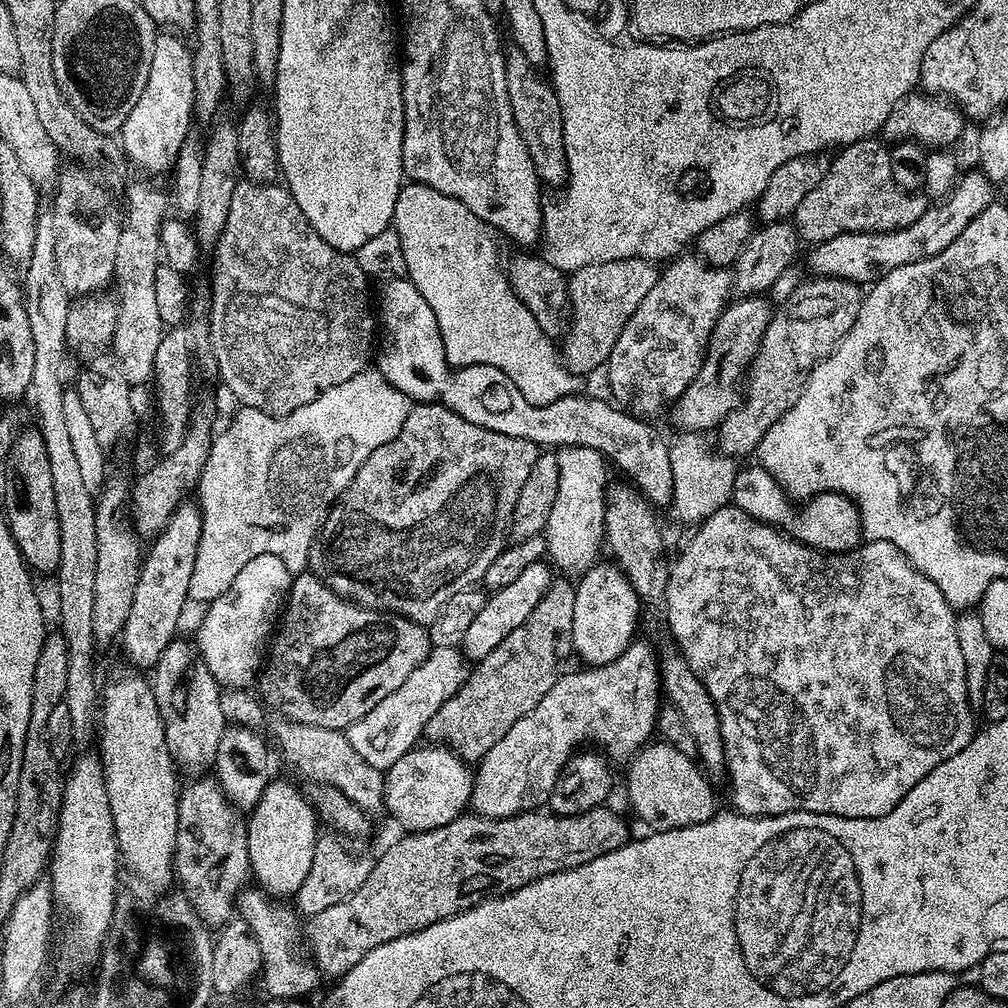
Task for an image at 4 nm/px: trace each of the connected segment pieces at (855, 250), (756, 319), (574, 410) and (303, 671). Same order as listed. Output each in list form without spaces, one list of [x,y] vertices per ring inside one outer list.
[[[979,170],[965,171],[948,199],[933,203],[914,222],[905,228],[893,232],[843,232],[829,240],[822,240],[811,245],[808,252],[807,271],[813,277],[833,276],[839,280],[849,280],[852,284],[871,286],[881,280],[890,270],[898,266],[910,266],[910,262],[922,262],[950,246],[962,234],[970,222],[993,204],[994,185]]]
[[[763,295],[736,298],[729,303],[712,331],[704,366],[695,384],[670,406],[672,420],[680,430],[696,430],[699,429],[699,424],[711,422],[712,415],[720,408],[715,392],[724,392],[724,400],[728,406],[737,403],[736,387],[745,383],[748,367],[752,365],[756,351],[760,349],[773,315],[773,305]]]
[[[393,276],[383,281],[384,289],[378,292],[378,324],[382,331],[378,336],[378,355],[374,364],[380,373],[394,386],[403,396],[412,402],[439,402],[445,404],[454,414],[466,418],[466,422],[474,422],[474,426],[482,426],[486,430],[494,430],[498,434],[510,434],[510,438],[526,438],[538,446],[551,446],[553,449],[562,448],[592,448],[605,458],[610,458],[611,463],[621,468],[628,474],[631,483],[636,486],[640,482],[640,452],[616,452],[616,444],[608,448],[604,444],[604,432],[608,432],[608,440],[616,436],[616,428],[620,428],[620,420],[616,420],[619,407],[610,402],[607,408],[604,405],[609,402],[600,398],[597,404],[592,404],[595,395],[577,394],[563,396],[558,400],[560,403],[560,424],[540,424],[540,416],[532,412],[532,404],[522,398],[522,390],[510,382],[510,378],[498,366],[486,366],[475,364],[465,368],[454,368],[448,363],[446,350],[442,342],[442,334],[438,330],[438,318],[434,318],[434,310],[426,298],[418,292],[418,286],[404,276]]]
[[[305,570],[293,579],[292,588],[288,591],[288,599],[282,609],[282,619],[275,629],[274,639],[271,641],[270,651],[266,656],[266,663],[258,676],[261,692],[259,695],[269,709],[272,707],[276,714],[285,720],[293,720],[306,726],[346,730],[351,724],[358,722],[358,718],[370,714],[370,710],[374,710],[374,706],[378,706],[378,702],[382,702],[382,698],[386,698],[386,694],[394,694],[394,690],[398,690],[398,686],[402,686],[402,682],[406,682],[406,678],[410,678],[410,674],[414,674],[414,670],[418,670],[418,666],[422,666],[422,662],[426,662],[433,647],[432,639],[428,637],[428,629],[425,625],[414,622],[405,616],[396,616],[392,612],[376,612],[372,608],[364,608],[360,604],[355,604],[353,600],[345,600],[334,590],[330,590],[330,586],[323,584],[311,570]]]

